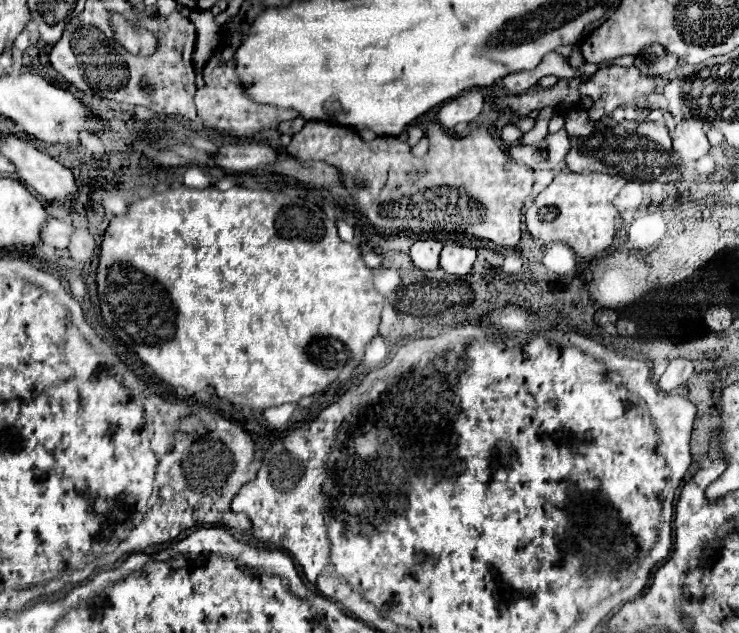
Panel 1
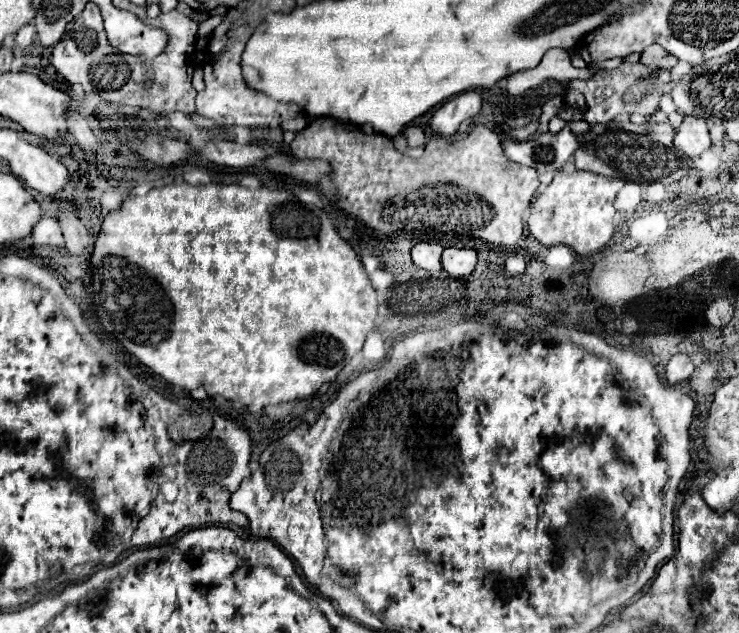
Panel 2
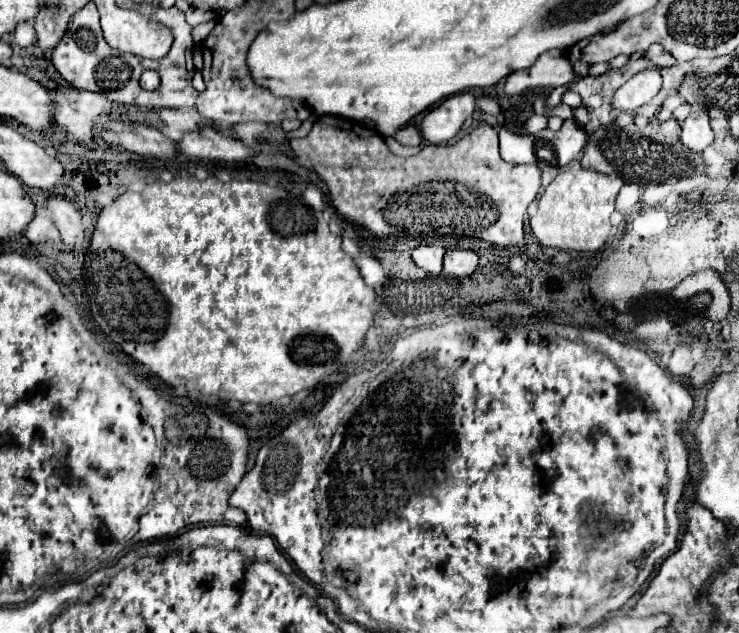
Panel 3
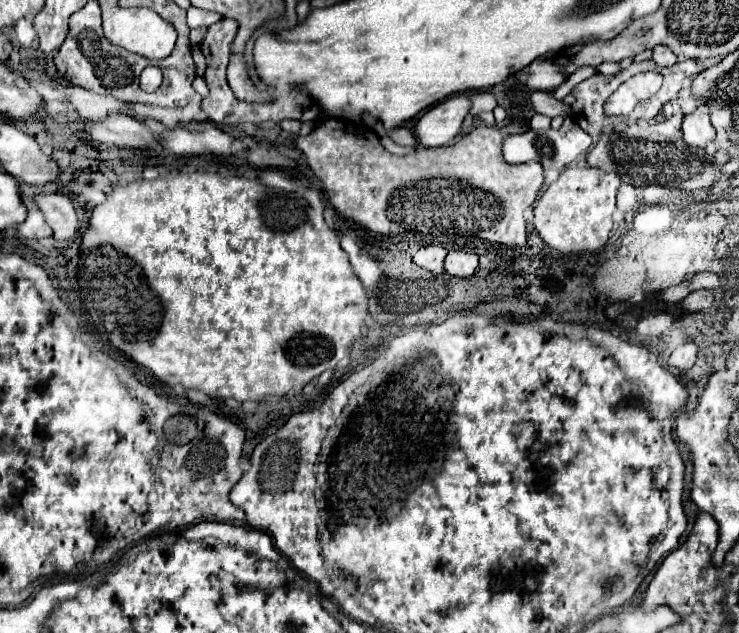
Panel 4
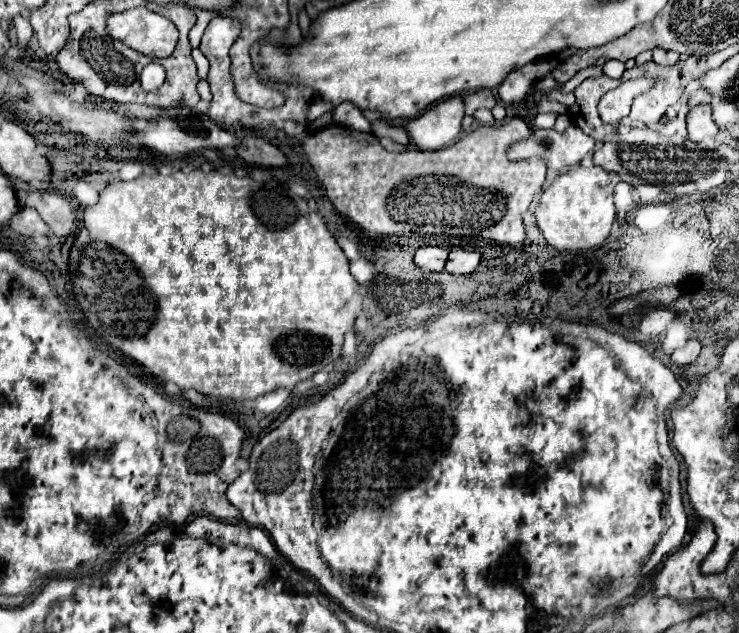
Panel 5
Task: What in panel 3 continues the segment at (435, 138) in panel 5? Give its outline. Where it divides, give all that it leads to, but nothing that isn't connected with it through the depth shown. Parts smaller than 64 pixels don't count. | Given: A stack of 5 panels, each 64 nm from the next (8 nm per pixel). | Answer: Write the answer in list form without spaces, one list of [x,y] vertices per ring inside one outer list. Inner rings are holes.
[[[458,94],[444,100],[440,108],[428,112],[420,124],[424,142],[446,144],[460,132],[464,120],[472,116],[474,110],[476,110],[476,98],[472,94]]]

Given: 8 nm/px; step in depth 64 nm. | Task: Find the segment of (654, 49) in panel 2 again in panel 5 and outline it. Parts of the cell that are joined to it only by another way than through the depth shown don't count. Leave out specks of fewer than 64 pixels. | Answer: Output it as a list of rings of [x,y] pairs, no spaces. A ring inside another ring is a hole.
[[[654,50],[654,62],[660,66],[672,66],[678,62],[678,54],[676,52],[668,52],[668,50]]]

